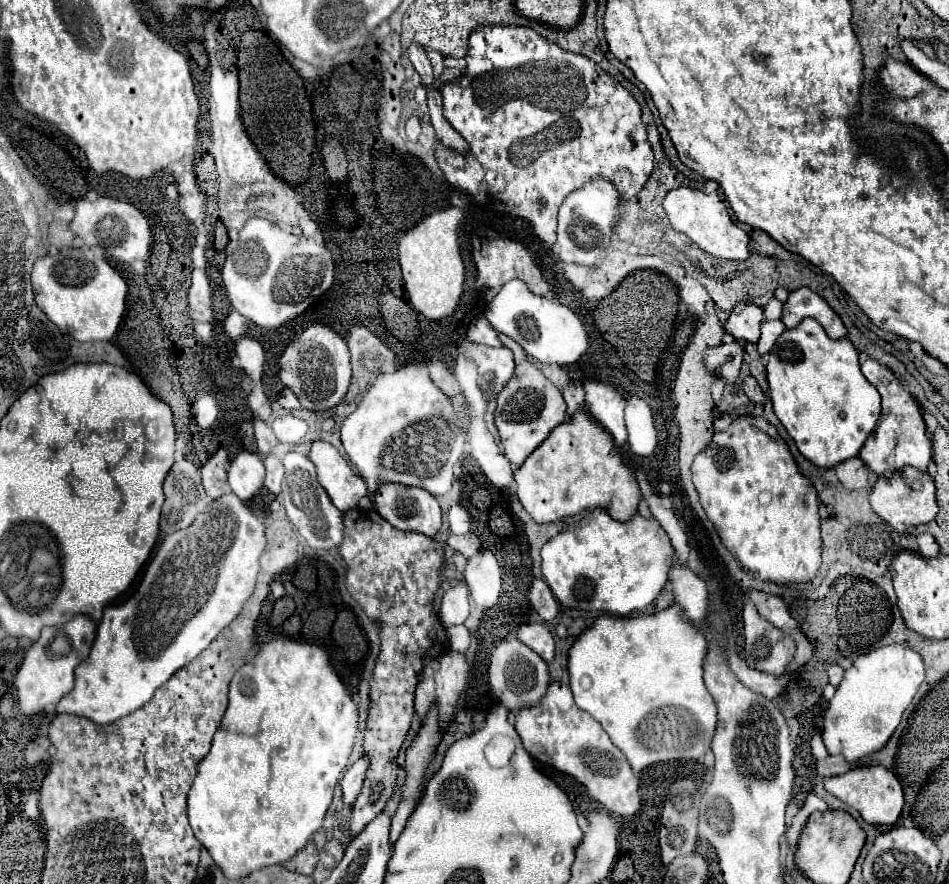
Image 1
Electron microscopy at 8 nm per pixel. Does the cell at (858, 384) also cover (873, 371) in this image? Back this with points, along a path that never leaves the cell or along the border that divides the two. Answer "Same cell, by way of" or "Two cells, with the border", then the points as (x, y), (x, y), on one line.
Two cells, with the border (859, 456), (864, 443), (866, 443), (868, 437), (877, 427), (877, 422), (879, 422), (881, 415), (880, 392), (864, 377), (861, 365)

